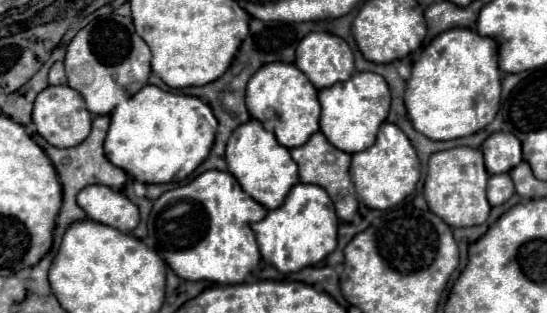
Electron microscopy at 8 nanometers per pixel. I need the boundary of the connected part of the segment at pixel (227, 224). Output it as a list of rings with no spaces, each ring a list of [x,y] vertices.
[[[206,171],[192,179],[188,185],[180,185],[172,191],[162,193],[152,207],[152,217],[156,223],[158,245],[156,251],[166,259],[172,271],[188,281],[210,281],[216,285],[236,285],[260,263],[260,251],[252,223],[264,219],[268,211],[248,197],[236,179],[228,171]]]

